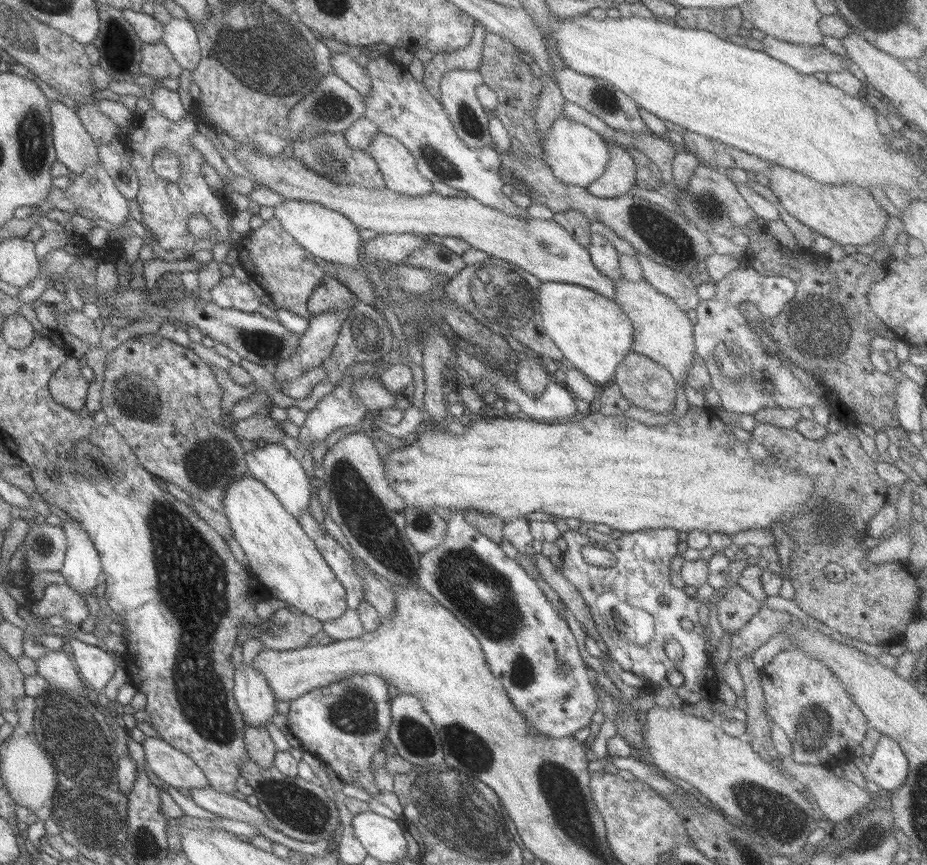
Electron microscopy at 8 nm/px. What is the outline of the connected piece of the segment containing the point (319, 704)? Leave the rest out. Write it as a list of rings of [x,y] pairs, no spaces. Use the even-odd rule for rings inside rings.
[[[373,674],[349,676],[295,698],[287,713],[288,732],[301,742],[302,750],[333,770],[344,784],[352,784],[377,796],[375,773],[369,770],[371,757],[381,750],[390,726],[388,684]]]

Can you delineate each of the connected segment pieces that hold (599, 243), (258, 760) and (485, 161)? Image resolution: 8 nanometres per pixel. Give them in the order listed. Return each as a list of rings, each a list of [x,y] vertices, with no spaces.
[[[590,234],[590,242],[587,246],[587,254],[591,266],[605,278],[617,283],[620,278],[619,262],[617,256],[619,254],[611,244],[607,244],[605,238],[599,238],[597,234]]]
[[[244,726],[242,740],[247,761],[255,763],[259,769],[271,769],[277,751],[266,728]]]
[[[371,57],[367,65],[364,66],[368,77],[371,81],[371,90],[367,96],[363,96],[365,108],[362,114],[367,120],[370,120],[377,127],[379,133],[398,140],[408,153],[415,159],[416,169],[423,178],[427,178],[433,182],[441,182],[447,184],[451,188],[458,190],[459,195],[467,198],[473,198],[482,206],[497,208],[497,211],[507,215],[507,217],[523,217],[530,218],[525,208],[517,208],[515,204],[509,202],[509,198],[501,193],[501,186],[504,182],[500,173],[500,158],[497,154],[497,149],[492,149],[492,146],[484,146],[479,148],[469,148],[465,146],[457,133],[452,127],[452,122],[447,118],[447,114],[438,100],[430,96],[429,91],[424,87],[422,81],[416,81],[406,71],[406,68],[397,62],[389,62],[385,57]]]

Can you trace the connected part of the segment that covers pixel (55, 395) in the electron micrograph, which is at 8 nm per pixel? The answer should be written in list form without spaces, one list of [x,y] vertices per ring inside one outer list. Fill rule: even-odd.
[[[71,354],[48,380],[48,391],[51,398],[67,410],[82,412],[88,382],[81,376],[77,359]]]

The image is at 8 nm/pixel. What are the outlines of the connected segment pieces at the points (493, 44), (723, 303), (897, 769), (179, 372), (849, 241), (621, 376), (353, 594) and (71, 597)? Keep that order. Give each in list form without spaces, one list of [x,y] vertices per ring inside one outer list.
[[[485,32],[482,42],[482,55],[479,62],[474,64],[474,68],[483,77],[483,82],[487,85],[487,88],[490,88],[497,95],[497,106],[493,109],[487,109],[487,114],[495,116],[501,122],[503,128],[505,128],[510,138],[510,151],[515,156],[526,154],[530,158],[540,158],[542,150],[538,143],[538,129],[534,123],[534,114],[544,81],[543,79],[538,79],[529,71],[529,67],[519,57],[519,53],[518,48],[515,48],[508,40]]]
[[[746,261],[713,286],[715,294],[710,299],[700,300],[694,308],[697,319],[692,326],[691,342],[694,355],[703,359],[710,376],[710,387],[719,396],[721,406],[733,414],[751,415],[767,407],[798,410],[801,406],[809,406],[812,409],[823,401],[822,397],[817,397],[816,390],[803,387],[787,365],[768,354],[758,335],[738,311],[741,303],[749,303],[763,316],[775,316],[794,297],[795,284],[783,276],[761,276],[749,268]]]
[[[882,735],[877,740],[869,762],[860,767],[865,780],[874,782],[881,793],[891,793],[898,789],[908,772],[907,760],[899,746],[891,738]]]
[[[157,333],[145,334],[141,337],[135,336],[135,338],[132,337],[128,339],[121,345],[113,348],[113,350],[109,350],[109,352],[105,354],[105,362],[104,375],[101,383],[100,410],[102,410],[105,415],[106,423],[111,425],[120,436],[123,437],[125,444],[136,456],[139,464],[147,472],[150,472],[152,476],[159,477],[159,479],[162,479],[164,482],[167,481],[178,486],[191,499],[197,499],[199,502],[210,506],[213,510],[221,511],[223,493],[227,490],[227,486],[229,486],[235,478],[247,474],[244,461],[244,450],[241,448],[241,445],[237,443],[230,428],[223,426],[219,409],[221,408],[221,404],[219,403],[221,402],[221,387],[219,387],[219,384],[215,381],[215,377],[213,377],[213,373],[211,373],[209,367],[207,367],[190,348],[183,348],[183,346],[174,344],[165,338],[161,338]]]
[[[773,164],[765,175],[769,178],[771,194],[779,200],[779,207],[813,233],[825,236],[841,247],[858,248],[881,239],[888,214],[872,198],[869,190],[854,184],[821,184],[794,170]]]
[[[636,353],[625,356],[615,369],[611,382],[619,389],[621,396],[632,408],[637,407],[649,412],[661,414],[672,412],[675,404],[675,382],[671,375],[651,359]]]
[[[308,508],[299,513],[298,523],[303,532],[311,539],[319,554],[323,557],[325,564],[331,569],[334,577],[344,588],[344,599],[348,609],[356,609],[361,602],[363,587],[362,580],[356,575],[349,554],[323,529],[308,511]]]
[[[48,584],[43,590],[43,597],[28,607],[33,618],[56,616],[64,618],[71,626],[77,628],[87,620],[88,606],[86,602],[71,590],[67,584]]]

